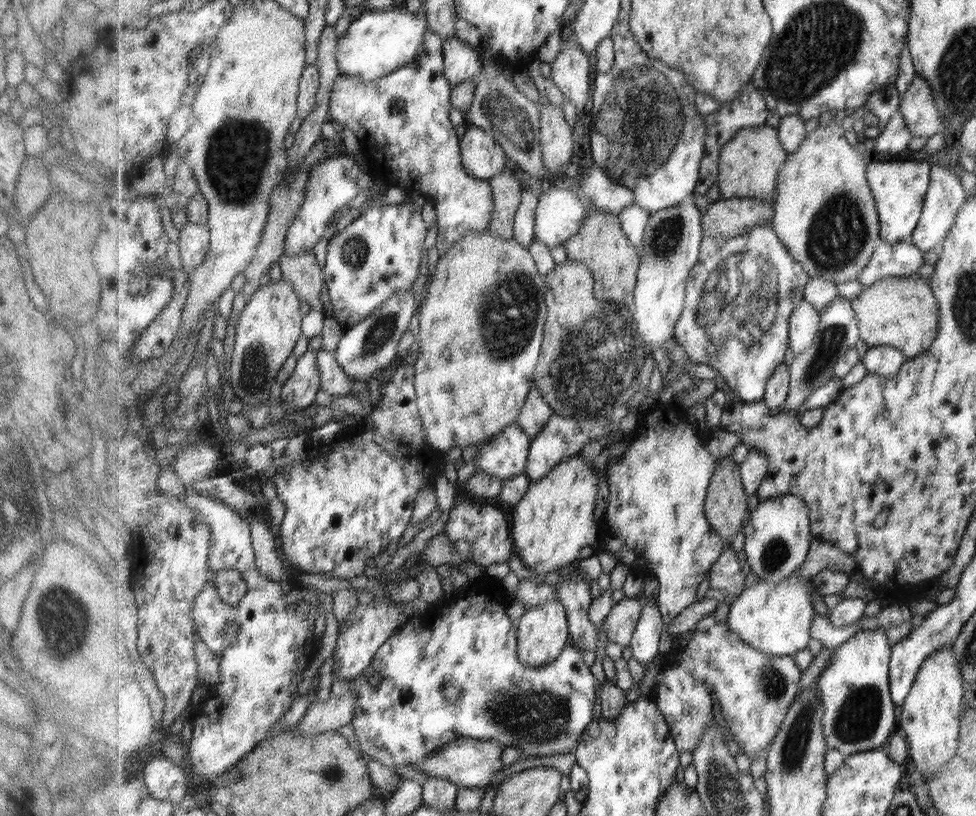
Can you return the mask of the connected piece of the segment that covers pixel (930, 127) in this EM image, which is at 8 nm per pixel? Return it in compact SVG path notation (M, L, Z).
M917 75L902 96L900 111L913 136L930 137L946 127L935 104L934 90L922 76Z

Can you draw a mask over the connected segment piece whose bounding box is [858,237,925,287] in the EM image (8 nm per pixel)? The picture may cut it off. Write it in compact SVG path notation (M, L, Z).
M912 237L897 244L889 244L886 240L880 241L871 257L870 263L862 270L859 280L866 286L873 286L880 280L886 278L903 278L904 276L915 276L925 266L923 251L912 241Z

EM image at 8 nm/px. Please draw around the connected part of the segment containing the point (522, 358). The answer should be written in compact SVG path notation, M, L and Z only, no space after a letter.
M490 229L485 232L472 230L468 232L459 242L456 242L451 250L440 255L434 274L428 278L423 292L421 307L418 310L414 334L419 340L419 355L415 362L416 375L415 384L418 393L418 408L423 427L427 430L427 443L432 448L434 456L446 454L451 448L457 446L463 449L467 446L482 445L482 442L492 440L496 435L506 431L514 423L518 423L519 416L525 402L530 396L531 389L535 386L538 362L541 358L541 344L543 344L543 326L548 314L548 282L546 277L537 268L534 256L529 248L525 248L514 239L505 240L495 236Z

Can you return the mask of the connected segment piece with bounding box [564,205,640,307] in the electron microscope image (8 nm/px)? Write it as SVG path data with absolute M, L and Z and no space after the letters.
M589 205L589 210L582 230L564 244L568 258L586 264L594 274L594 293L599 300L610 302L611 305L632 307L638 283L639 248L628 239L618 215L595 211L593 205Z

